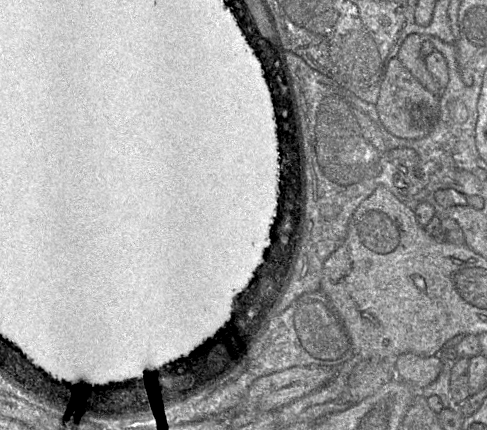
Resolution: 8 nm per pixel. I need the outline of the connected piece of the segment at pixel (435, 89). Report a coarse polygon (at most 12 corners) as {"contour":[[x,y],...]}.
{"contour":[[409,34],[397,58],[428,91],[443,89],[426,67],[421,35]]}

